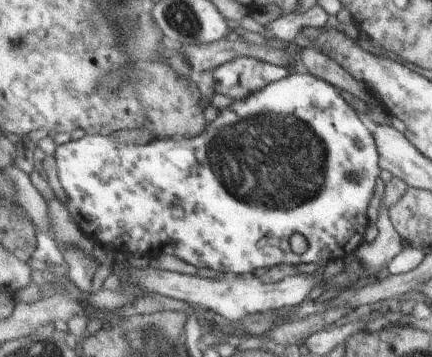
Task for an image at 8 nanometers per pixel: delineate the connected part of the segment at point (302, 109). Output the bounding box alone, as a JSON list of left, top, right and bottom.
[56,72,381,275]

